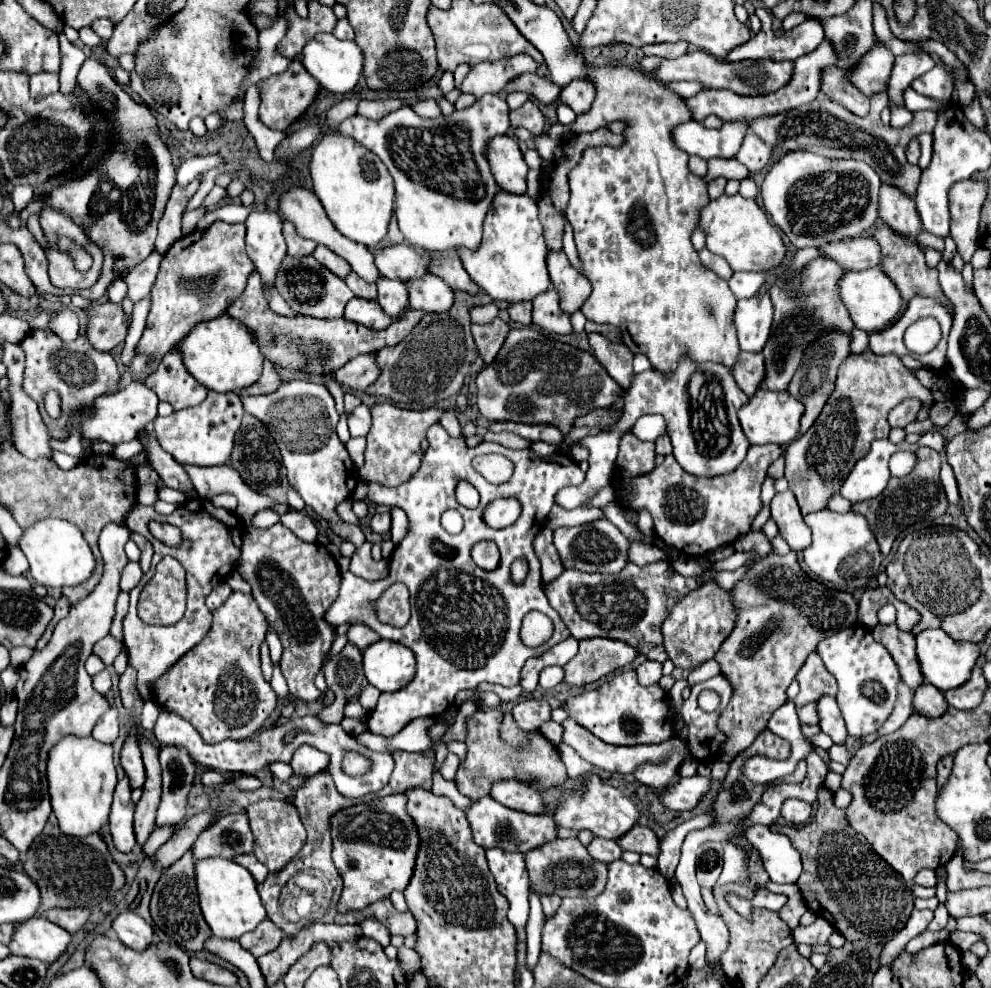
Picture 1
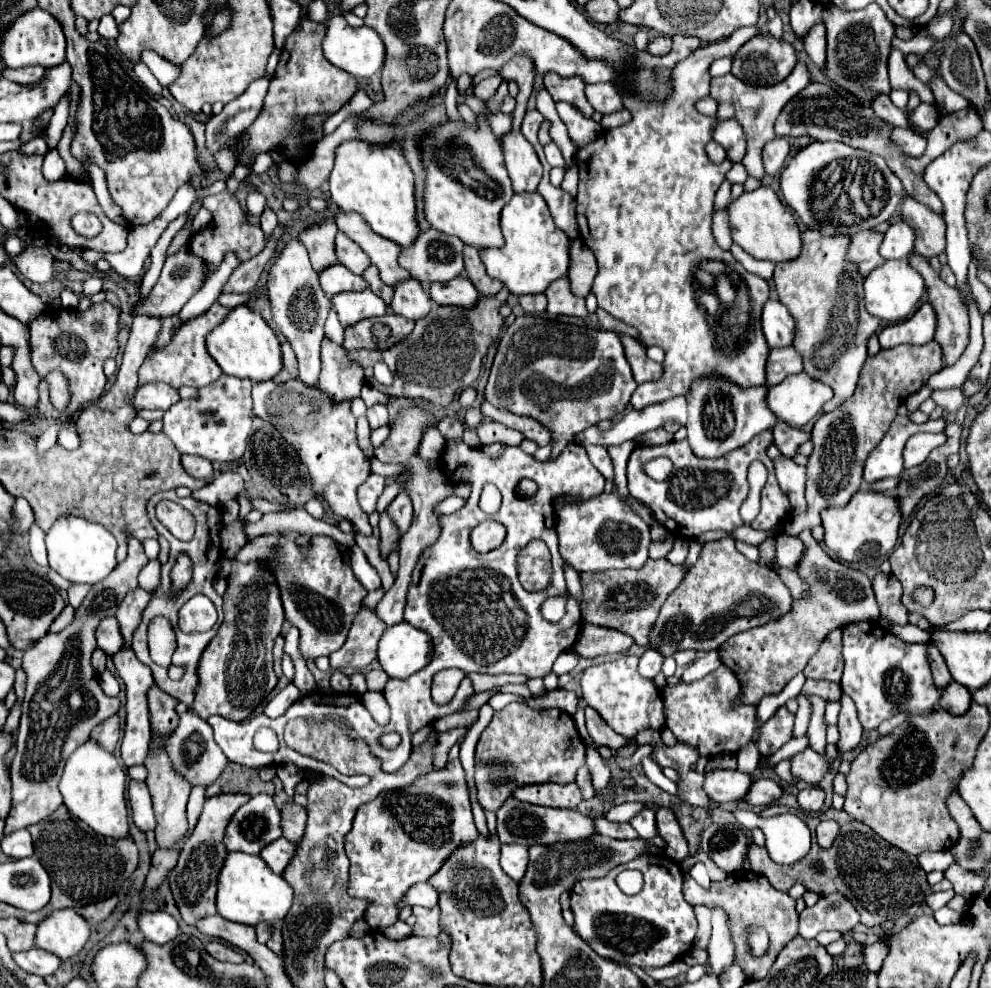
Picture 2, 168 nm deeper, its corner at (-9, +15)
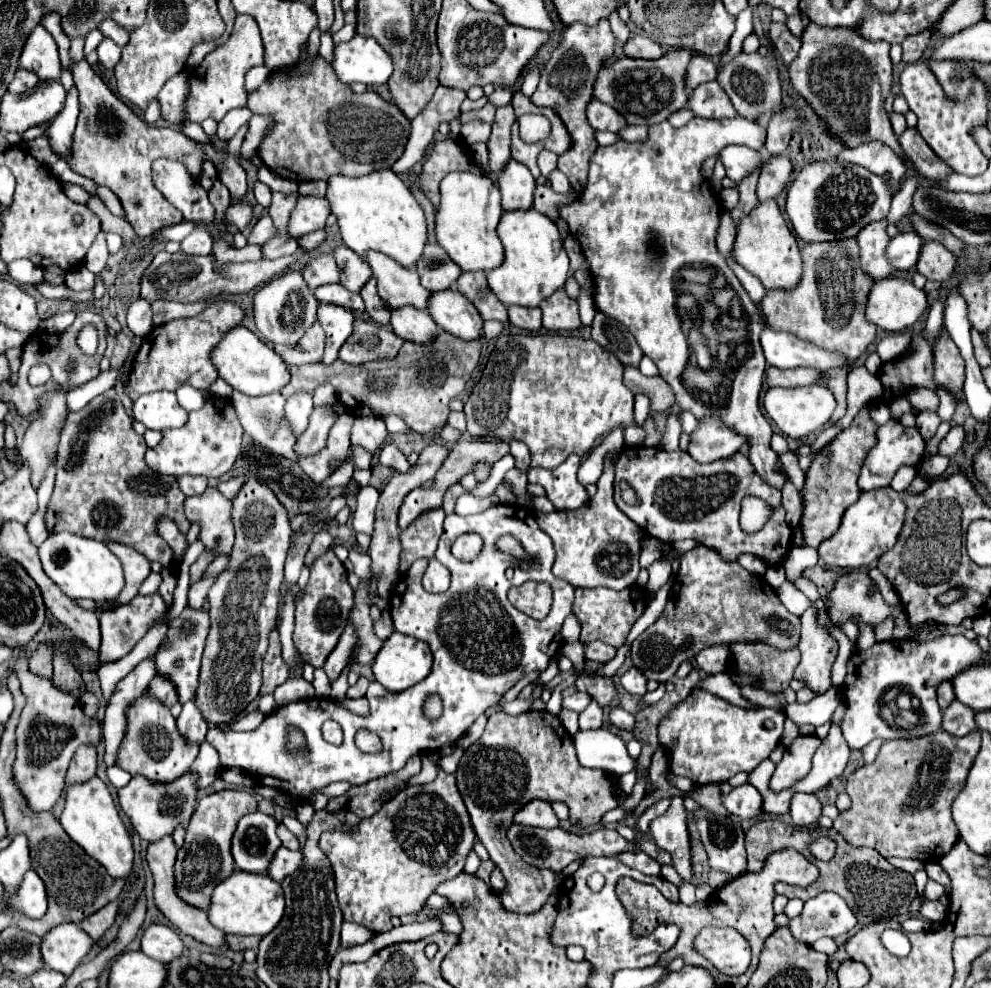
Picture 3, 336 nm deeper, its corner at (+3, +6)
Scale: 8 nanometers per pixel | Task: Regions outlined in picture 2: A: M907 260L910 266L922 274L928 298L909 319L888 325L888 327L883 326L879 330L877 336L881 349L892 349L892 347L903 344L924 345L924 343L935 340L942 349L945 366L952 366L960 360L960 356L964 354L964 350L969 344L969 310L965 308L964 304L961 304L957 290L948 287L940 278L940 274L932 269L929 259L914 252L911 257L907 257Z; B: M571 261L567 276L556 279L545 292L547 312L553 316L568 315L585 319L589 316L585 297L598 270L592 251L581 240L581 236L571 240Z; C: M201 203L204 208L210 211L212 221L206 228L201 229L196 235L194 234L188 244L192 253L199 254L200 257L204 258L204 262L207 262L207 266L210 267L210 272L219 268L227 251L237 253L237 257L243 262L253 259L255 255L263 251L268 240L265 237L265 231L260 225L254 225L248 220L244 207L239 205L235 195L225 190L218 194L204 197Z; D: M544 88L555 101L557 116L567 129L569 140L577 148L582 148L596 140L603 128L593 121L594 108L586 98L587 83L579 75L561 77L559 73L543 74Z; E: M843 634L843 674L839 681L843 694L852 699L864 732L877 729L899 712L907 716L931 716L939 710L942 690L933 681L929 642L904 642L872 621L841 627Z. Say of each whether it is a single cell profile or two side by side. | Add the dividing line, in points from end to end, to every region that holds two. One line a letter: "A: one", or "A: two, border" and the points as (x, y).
A: two, border (926, 301), (934, 313), (934, 339)
B: two, border (567, 276), (570, 289), (584, 298)
C: one
D: two, border (555, 102), (569, 102), (585, 116), (591, 118)
E: one

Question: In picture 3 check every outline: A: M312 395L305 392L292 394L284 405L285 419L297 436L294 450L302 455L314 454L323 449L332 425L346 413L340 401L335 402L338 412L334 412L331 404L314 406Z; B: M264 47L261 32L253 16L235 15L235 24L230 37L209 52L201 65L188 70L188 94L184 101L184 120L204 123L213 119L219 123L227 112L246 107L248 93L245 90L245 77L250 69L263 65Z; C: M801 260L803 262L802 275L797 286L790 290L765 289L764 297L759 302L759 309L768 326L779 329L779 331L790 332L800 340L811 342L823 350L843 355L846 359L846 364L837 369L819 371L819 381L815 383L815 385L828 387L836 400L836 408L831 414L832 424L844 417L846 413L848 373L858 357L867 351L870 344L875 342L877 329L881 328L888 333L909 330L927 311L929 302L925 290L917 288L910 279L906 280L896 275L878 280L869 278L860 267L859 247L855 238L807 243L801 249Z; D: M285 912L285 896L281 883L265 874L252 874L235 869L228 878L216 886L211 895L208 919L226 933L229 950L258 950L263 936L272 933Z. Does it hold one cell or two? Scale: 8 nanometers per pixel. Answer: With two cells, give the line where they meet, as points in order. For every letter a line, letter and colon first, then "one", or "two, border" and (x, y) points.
A: two, border (314, 406), (308, 417), (306, 428), (298, 437)
B: one
C: two, border (873, 280), (867, 293), (864, 314), (877, 328)
D: two, border (226, 935), (254, 934), (261, 937)

